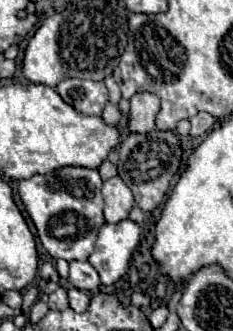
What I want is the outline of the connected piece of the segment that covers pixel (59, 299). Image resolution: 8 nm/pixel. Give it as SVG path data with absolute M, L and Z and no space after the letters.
M60 286L56 292L50 294L48 306L50 306L52 310L64 310L64 308L68 308L68 296L66 296L66 290L64 290L62 286Z

